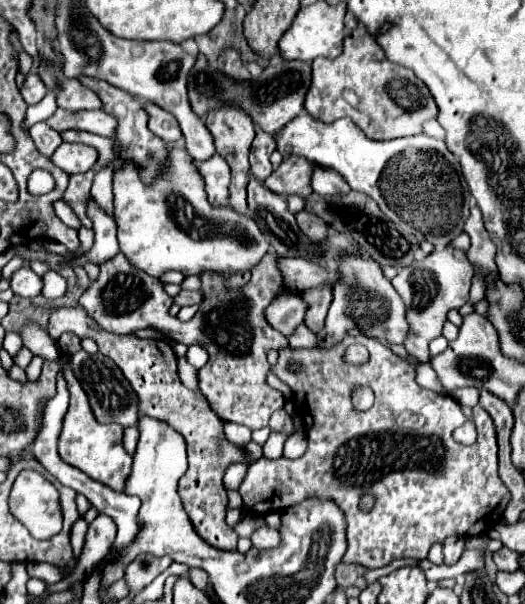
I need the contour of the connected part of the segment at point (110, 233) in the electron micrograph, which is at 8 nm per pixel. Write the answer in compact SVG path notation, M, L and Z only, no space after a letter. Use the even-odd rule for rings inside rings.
M89 198L89 218L93 218L93 232L95 232L95 244L89 254L73 260L73 268L83 266L85 262L93 260L97 264L103 264L105 260L113 258L119 252L117 244L117 226L115 220L93 200Z

